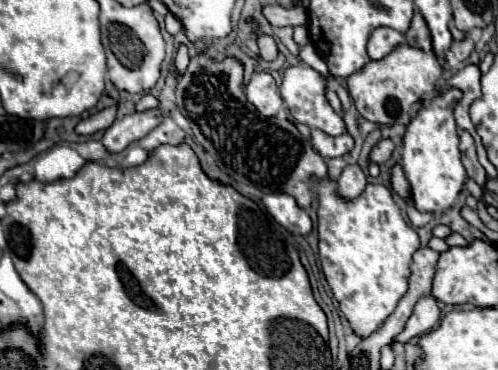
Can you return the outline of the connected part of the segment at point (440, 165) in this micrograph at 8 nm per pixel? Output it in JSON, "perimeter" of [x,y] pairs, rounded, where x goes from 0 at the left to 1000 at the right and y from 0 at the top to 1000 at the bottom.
{"perimeter":[[[920,238],[884,249],[815,341],[811,389],[807,389],[807,454],[823,492],[831,551],[843,573],[884,578],[888,568],[912,551],[920,519],[928,514],[936,459],[924,438],[920,341],[908,314],[908,297],[924,265],[928,265],[928,249]]]}

